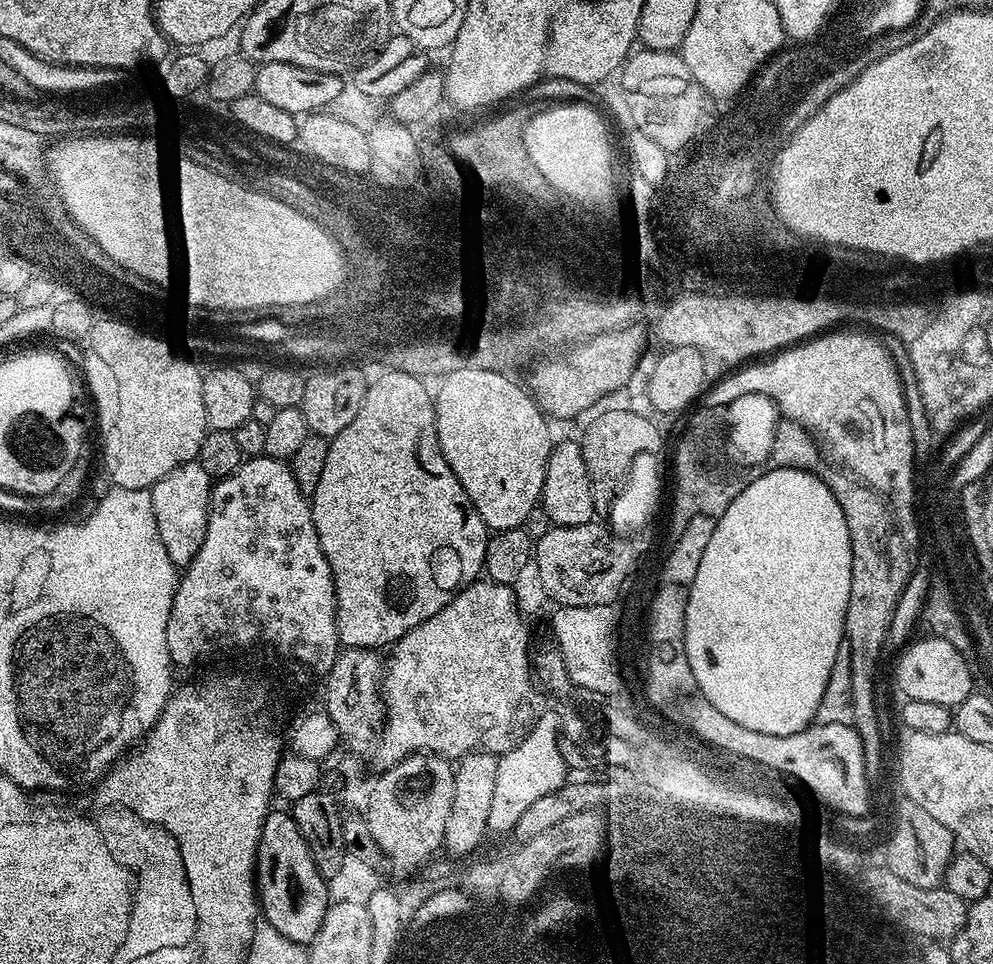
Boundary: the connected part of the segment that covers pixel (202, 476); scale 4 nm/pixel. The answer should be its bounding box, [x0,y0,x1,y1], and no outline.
[150,462,213,566]

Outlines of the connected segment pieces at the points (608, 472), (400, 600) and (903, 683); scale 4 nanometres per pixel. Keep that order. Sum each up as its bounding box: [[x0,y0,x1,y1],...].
[[579,408,660,518],[310,371,490,650],[896,634,974,709]]

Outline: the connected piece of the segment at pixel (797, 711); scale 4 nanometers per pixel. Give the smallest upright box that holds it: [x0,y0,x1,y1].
[684,467,852,735]

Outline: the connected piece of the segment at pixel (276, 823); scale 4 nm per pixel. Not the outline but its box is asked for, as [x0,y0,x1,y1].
[254,811,330,946]

